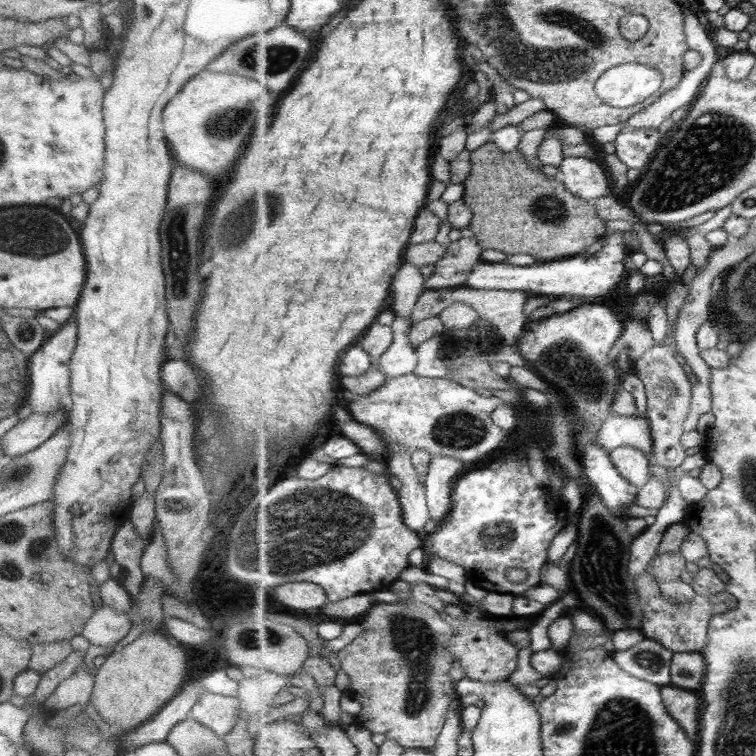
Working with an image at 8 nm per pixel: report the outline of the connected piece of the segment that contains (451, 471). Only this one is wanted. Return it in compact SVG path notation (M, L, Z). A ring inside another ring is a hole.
M433 456L430 471L426 475L424 485L430 508L430 519L443 525L452 511L455 476L465 466L462 460L450 456Z

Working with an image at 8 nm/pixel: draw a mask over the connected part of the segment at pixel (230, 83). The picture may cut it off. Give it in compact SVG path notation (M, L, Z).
M199 72L197 76L189 78L185 86L177 96L172 96L169 104L163 108L162 133L167 141L170 154L176 164L180 164L189 170L201 173L213 181L221 180L221 176L229 175L237 152L243 148L245 136L249 136L249 130L253 128L253 122L259 122L259 118L267 118L275 114L277 110L277 100L271 96L271 89L267 84L259 86L257 81L253 81L233 74L217 74L217 72Z

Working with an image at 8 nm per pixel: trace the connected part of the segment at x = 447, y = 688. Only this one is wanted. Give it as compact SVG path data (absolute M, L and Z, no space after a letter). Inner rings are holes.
M415 599L379 603L360 623L364 631L337 653L345 687L362 704L354 720L372 733L396 740L406 749L433 752L449 709L459 697L456 682L449 676L455 662L448 649L456 635L453 626L433 608Z

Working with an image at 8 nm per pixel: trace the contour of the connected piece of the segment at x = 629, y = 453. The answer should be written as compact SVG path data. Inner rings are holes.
M619 446L610 451L615 468L640 491L652 479L647 456L638 448Z

